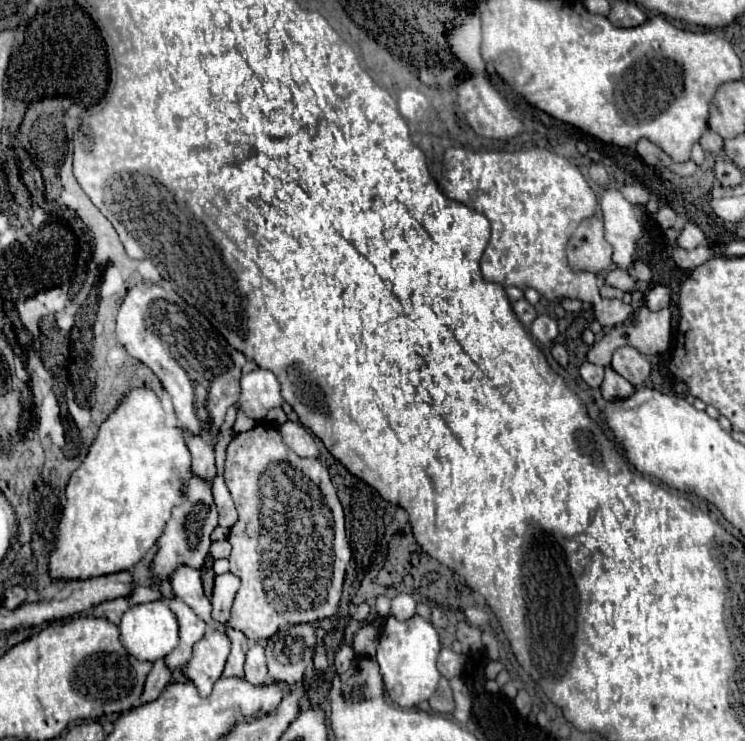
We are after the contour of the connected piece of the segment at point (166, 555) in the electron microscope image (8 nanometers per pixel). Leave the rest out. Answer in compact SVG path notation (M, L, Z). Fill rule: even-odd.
M192 476L186 482L184 492L188 500L172 510L170 520L166 522L162 534L156 540L158 550L154 554L154 560L150 562L150 576L152 580L158 580L158 582L172 578L178 566L190 566L190 568L200 570L210 552L210 532L218 526L218 512L216 512L216 504L212 498L212 488L204 480Z

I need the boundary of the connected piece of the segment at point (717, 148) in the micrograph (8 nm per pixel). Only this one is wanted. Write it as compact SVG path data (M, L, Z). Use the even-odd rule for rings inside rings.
M710 130L702 134L700 146L702 146L706 152L712 152L712 154L722 154L722 152L724 152L724 142L722 142L722 138L720 138L716 132L710 132Z

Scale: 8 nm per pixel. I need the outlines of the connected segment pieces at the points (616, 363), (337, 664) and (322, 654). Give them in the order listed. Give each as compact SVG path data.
M622 346L612 356L612 368L624 376L632 386L642 386L644 380L650 376L648 360L634 350L632 346Z
M346 644L346 646L342 646L342 648L334 654L334 668L336 668L336 672L338 672L338 674L346 672L354 656L356 656L356 654L354 654L352 646L348 646L348 644Z
M322 642L316 646L316 656L314 656L314 668L316 668L316 672L320 674L320 672L326 672L326 668L328 668L328 660L326 660L326 650L324 650L324 646L322 646Z

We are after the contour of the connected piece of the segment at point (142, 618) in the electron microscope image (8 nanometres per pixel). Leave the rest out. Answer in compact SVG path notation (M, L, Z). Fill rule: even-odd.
M164 600L130 606L130 610L126 610L126 614L122 616L118 628L120 628L122 644L138 660L156 662L158 658L164 658L178 646L178 622Z

